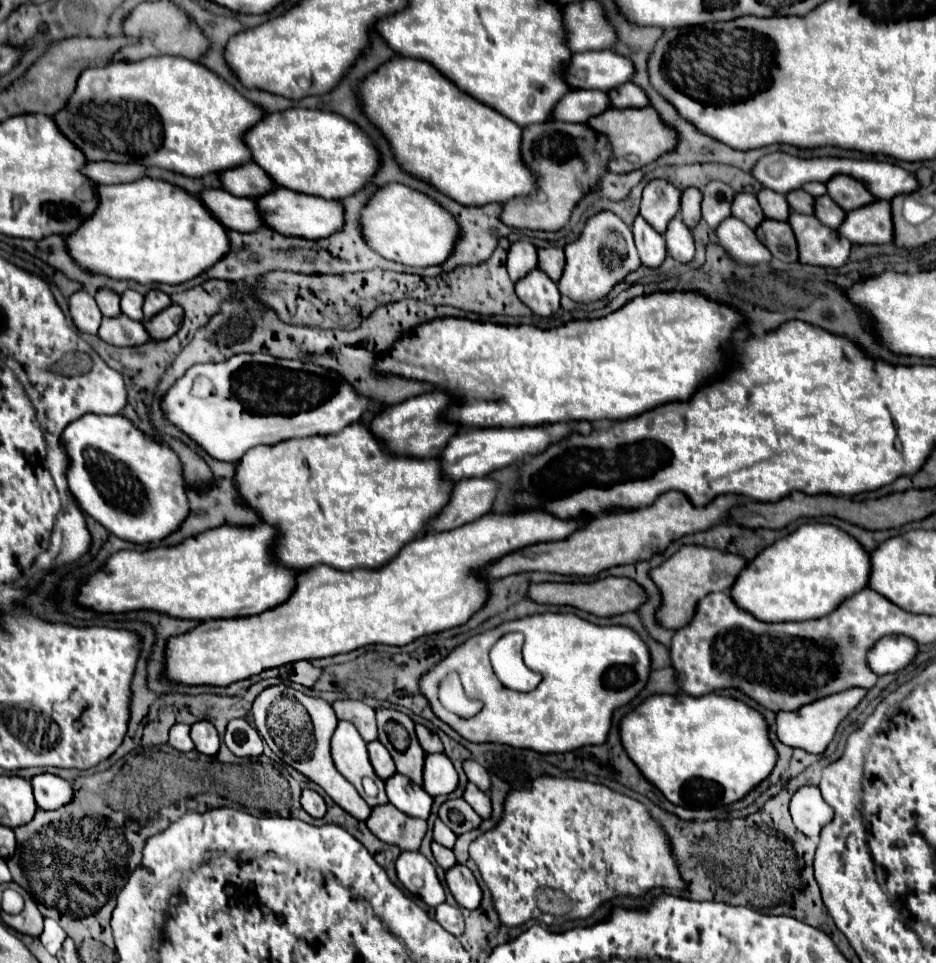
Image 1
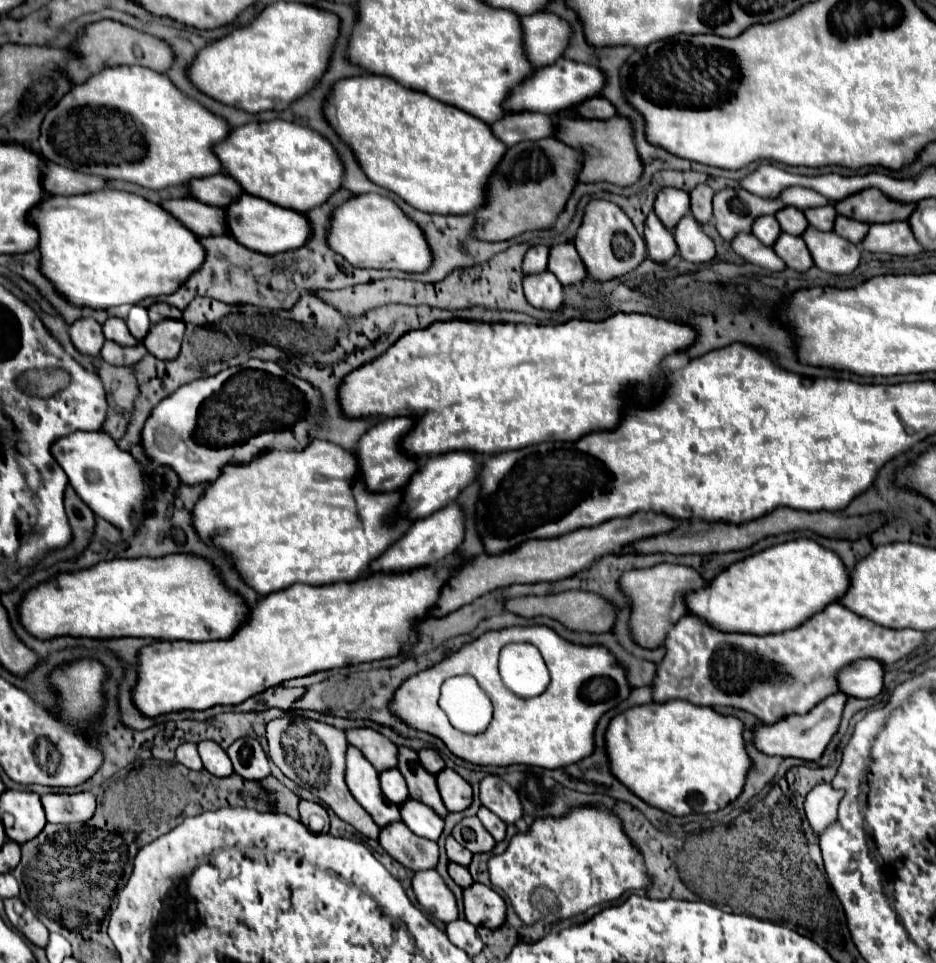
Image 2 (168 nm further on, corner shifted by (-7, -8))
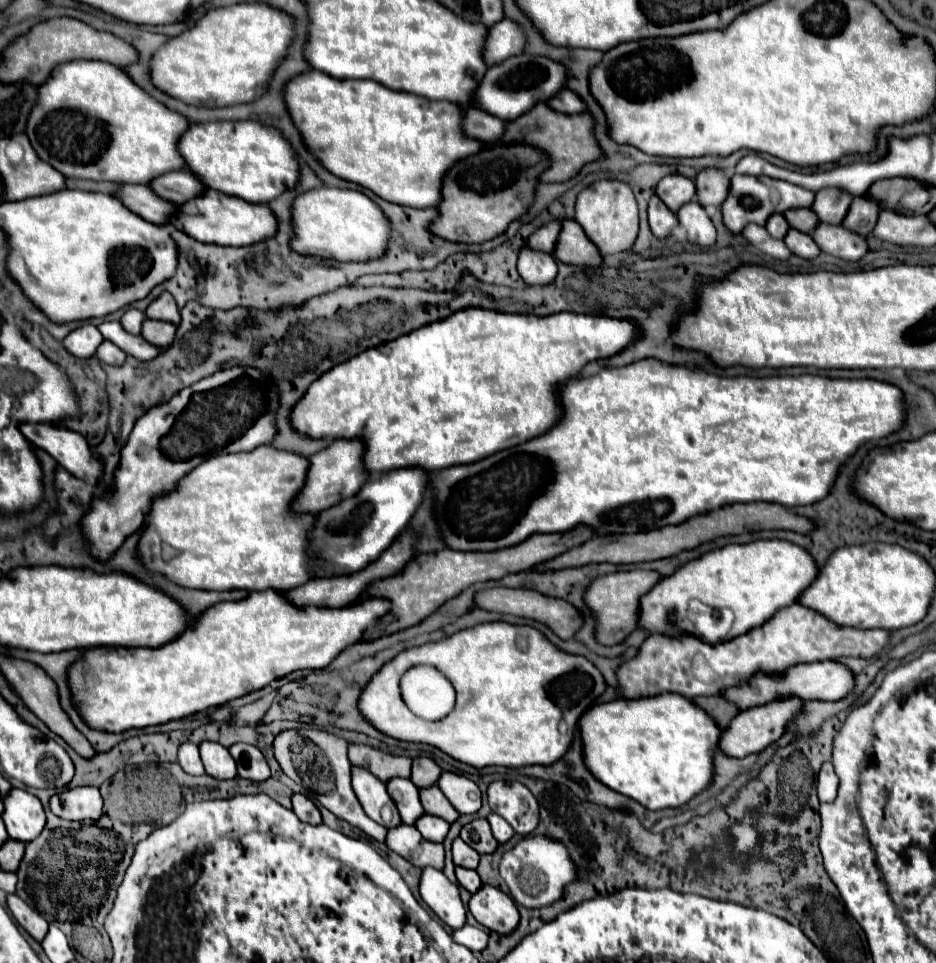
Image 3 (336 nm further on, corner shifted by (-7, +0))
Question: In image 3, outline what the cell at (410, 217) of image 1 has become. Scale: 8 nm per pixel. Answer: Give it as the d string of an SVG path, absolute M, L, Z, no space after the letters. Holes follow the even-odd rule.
M313 188L299 194L291 202L293 236L291 248L301 254L317 254L335 260L369 260L379 258L387 250L391 226L381 208L357 190L339 188Z

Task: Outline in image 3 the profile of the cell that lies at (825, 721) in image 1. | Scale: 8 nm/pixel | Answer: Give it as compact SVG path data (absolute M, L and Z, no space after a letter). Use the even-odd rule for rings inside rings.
M789 698L789 700L779 700L779 702L769 702L765 706L757 706L757 708L749 708L745 712L739 712L731 724L721 732L719 736L719 746L717 746L717 752L725 754L725 756L731 756L731 758L745 758L749 754L757 754L761 750L765 750L771 742L779 740L785 732L785 724L801 712L801 706L803 706L803 700L795 700L795 698Z

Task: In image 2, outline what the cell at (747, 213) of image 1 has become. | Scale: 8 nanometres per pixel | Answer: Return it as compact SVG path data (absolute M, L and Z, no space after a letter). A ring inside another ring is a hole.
M759 216L759 220L755 220L753 224L753 236L759 238L763 244L773 246L773 242L779 238L781 228L779 222L775 220L775 216Z

